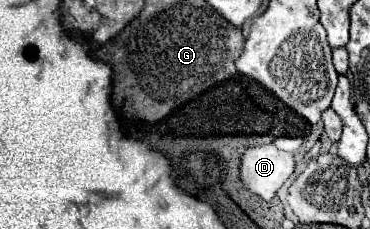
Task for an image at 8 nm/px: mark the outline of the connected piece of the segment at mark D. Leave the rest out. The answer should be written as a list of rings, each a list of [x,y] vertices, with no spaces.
[[[275,145],[249,147],[241,155],[241,183],[251,193],[269,201],[293,173],[293,153],[279,151]]]

